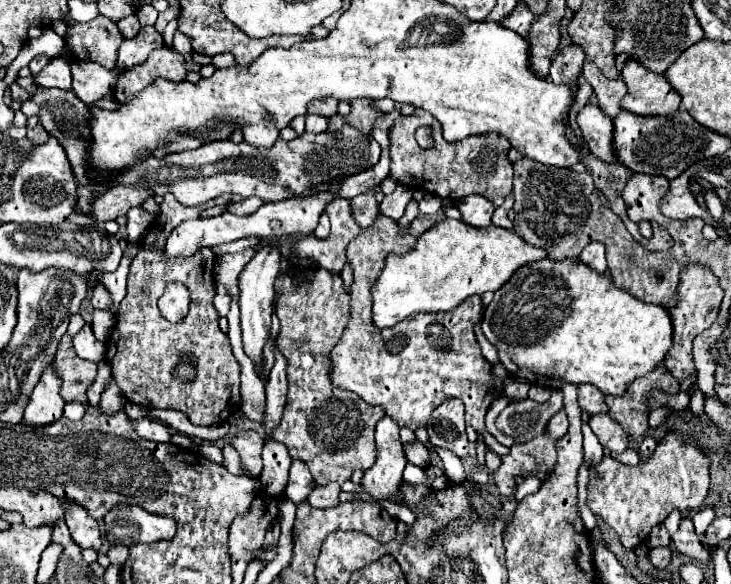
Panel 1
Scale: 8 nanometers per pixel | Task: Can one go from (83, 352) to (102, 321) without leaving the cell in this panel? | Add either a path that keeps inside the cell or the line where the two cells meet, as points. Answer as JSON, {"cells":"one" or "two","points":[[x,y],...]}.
{"cells":"two","points":[[91,324],[95,338],[97,338],[99,342],[105,344]]}

